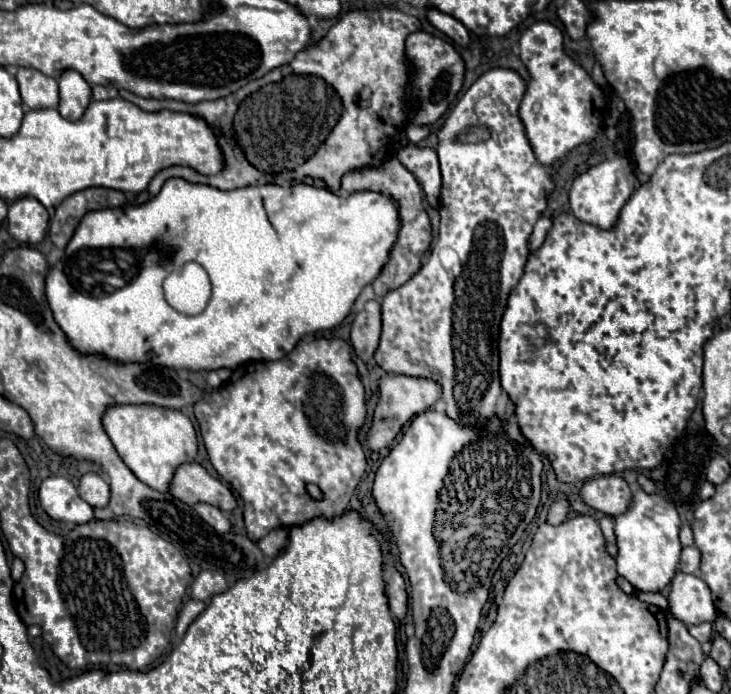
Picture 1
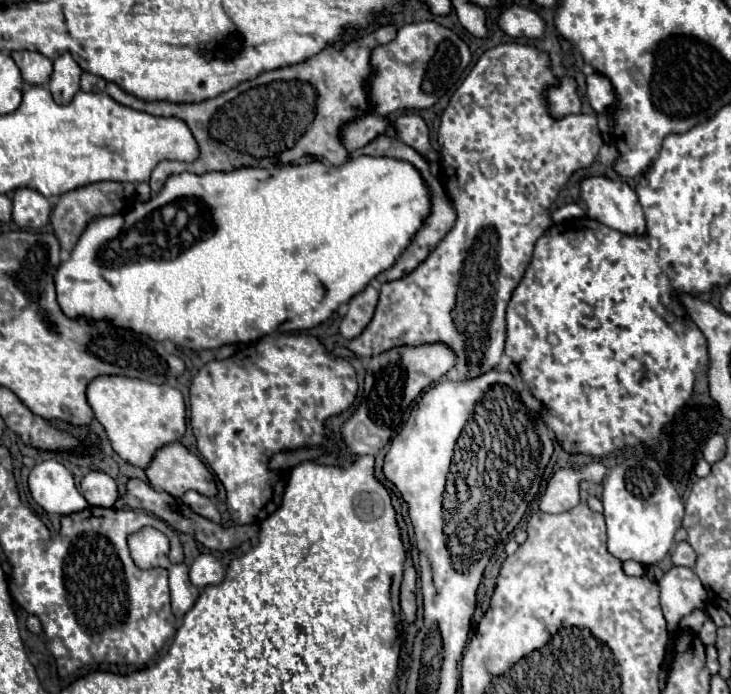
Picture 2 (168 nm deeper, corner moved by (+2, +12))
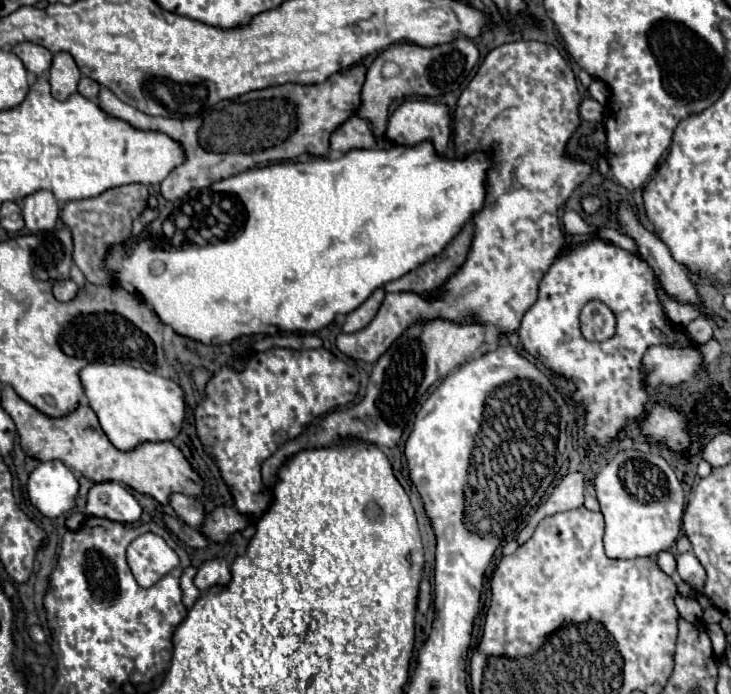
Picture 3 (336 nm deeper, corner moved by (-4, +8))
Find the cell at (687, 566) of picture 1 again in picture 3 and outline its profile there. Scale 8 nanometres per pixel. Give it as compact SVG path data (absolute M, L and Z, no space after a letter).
M685 552L677 556L677 572L683 582L687 582L693 592L701 592L705 584L705 568L701 562L693 556L693 552Z

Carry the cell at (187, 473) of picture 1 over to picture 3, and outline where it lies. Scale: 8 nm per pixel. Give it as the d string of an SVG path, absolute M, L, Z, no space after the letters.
M11 386L3 388L1 404L17 426L17 434L21 438L19 444L23 452L39 462L61 460L63 464L83 474L91 482L109 482L109 480L123 482L131 486L135 492L151 496L159 504L167 504L169 496L175 492L187 496L201 494L203 480L191 468L191 464L185 460L179 448L175 448L171 442L153 442L153 444L139 444L137 448L133 448L133 452L121 452L107 440L95 412L87 404L79 404L67 416L51 418L33 408L31 404L27 404L25 400L21 400Z

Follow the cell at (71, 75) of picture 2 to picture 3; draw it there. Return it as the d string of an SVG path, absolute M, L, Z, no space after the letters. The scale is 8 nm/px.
M67 52L53 54L53 62L49 68L49 84L51 92L57 100L65 100L69 94L77 90L77 82L81 78L81 72Z

